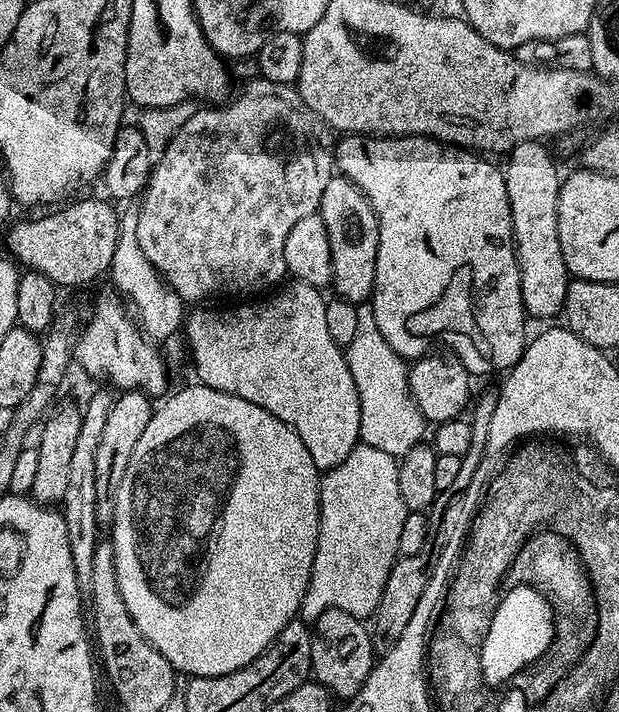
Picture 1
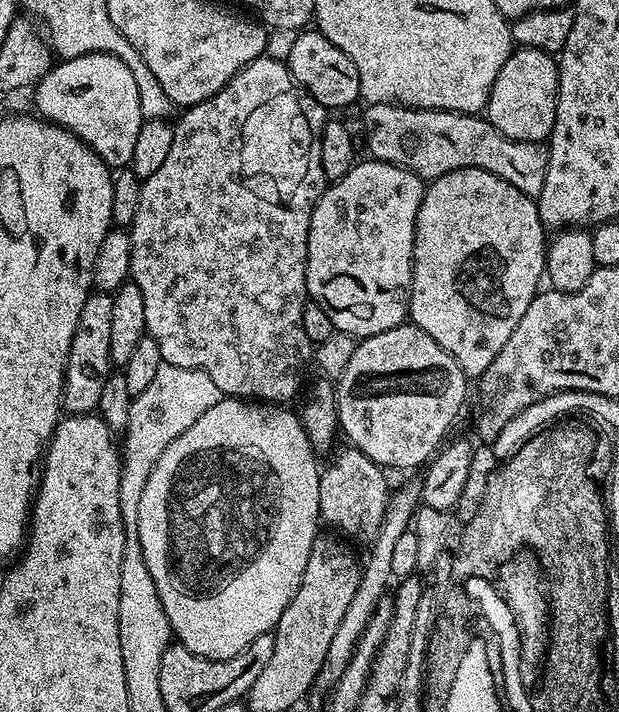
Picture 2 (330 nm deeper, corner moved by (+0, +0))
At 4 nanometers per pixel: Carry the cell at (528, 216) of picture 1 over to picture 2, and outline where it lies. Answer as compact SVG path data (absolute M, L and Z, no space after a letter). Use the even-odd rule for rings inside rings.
M517 47L506 58L502 70L488 95L486 105L487 120L503 136L512 140L547 141L552 134L556 117L556 95L560 70L553 53Z

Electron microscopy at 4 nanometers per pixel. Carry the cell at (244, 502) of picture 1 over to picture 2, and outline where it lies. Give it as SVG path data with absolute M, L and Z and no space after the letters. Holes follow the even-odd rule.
M221 398L194 426L173 438L162 451L153 472L146 479L142 490L141 501L138 502L138 536L141 538L142 554L148 567L158 598L166 618L169 620L171 635L199 656L207 660L225 660L234 658L258 634L266 634L275 629L276 623L282 618L286 606L290 606L290 598L298 594L298 586L302 582L302 574L306 574L306 562L310 558L310 550L314 546L318 529L321 527L320 514L320 474L321 465L316 465L317 453L312 451L306 430L302 426L299 415L291 412L288 406L277 406L272 402L253 402L248 398Z

